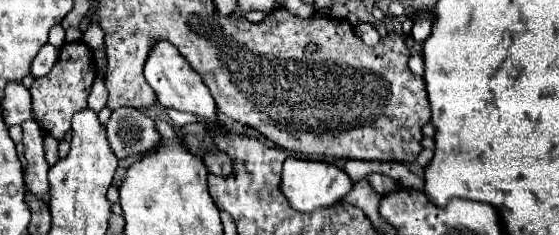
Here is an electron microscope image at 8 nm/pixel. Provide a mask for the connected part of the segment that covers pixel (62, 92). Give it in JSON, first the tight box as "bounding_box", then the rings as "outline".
{"bounding_box":[29,42,97,140],"outline":[[[73,42],[73,44],[63,44],[61,54],[53,70],[37,78],[33,86],[29,88],[33,96],[33,110],[35,110],[35,122],[53,138],[63,140],[65,132],[71,130],[71,118],[75,112],[81,112],[87,108],[87,96],[91,90],[91,84],[95,80],[97,72],[93,66],[93,52],[87,44],[83,42]]]}

